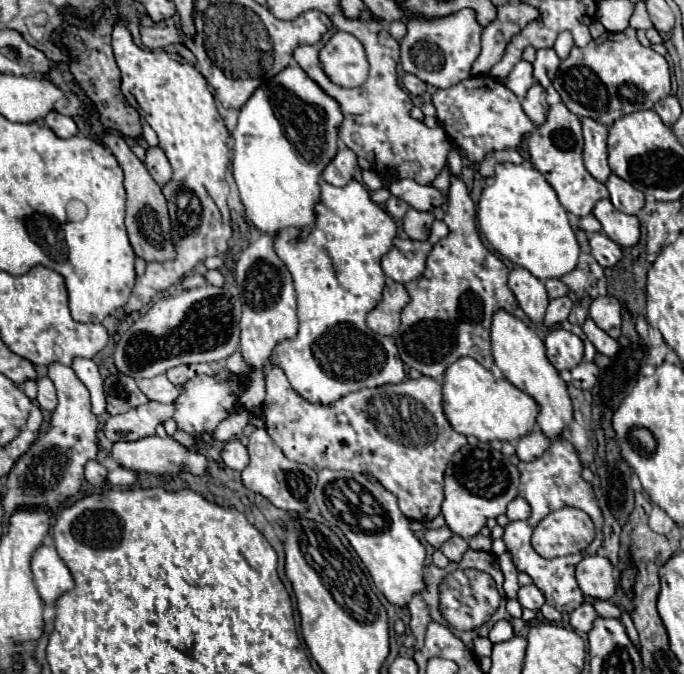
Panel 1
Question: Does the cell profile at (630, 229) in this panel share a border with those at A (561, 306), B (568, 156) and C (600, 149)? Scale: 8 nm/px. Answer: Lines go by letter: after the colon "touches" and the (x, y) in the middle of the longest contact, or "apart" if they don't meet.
A: apart
B: touches (597, 202)
C: apart

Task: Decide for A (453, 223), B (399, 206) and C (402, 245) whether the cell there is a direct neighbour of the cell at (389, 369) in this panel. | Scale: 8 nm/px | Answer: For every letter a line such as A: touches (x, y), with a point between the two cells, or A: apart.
A: touches (398, 353)
B: touches (390, 215)
C: touches (384, 255)

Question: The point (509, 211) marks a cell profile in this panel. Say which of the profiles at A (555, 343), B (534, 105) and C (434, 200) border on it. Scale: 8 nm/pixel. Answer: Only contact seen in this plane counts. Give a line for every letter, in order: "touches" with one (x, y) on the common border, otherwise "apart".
A: apart
B: apart
C: apart

